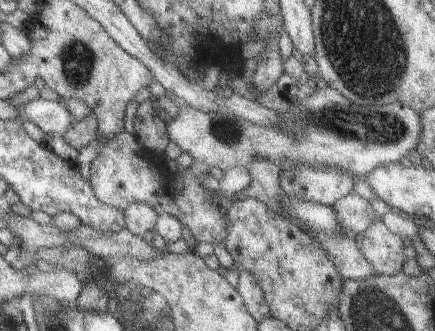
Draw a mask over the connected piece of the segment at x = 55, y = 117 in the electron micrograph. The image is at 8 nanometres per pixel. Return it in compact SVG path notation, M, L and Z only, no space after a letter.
M38 97L17 107L17 120L33 122L47 134L62 134L69 130L72 116L66 107L57 100L45 100Z

